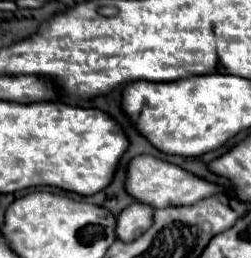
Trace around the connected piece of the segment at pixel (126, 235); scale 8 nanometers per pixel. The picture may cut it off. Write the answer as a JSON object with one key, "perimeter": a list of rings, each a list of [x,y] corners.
{"perimeter":[[[129,204],[119,216],[117,216],[117,238],[119,240],[135,240],[145,230],[149,230],[149,224],[153,224],[153,208],[145,208],[145,204]]]}

